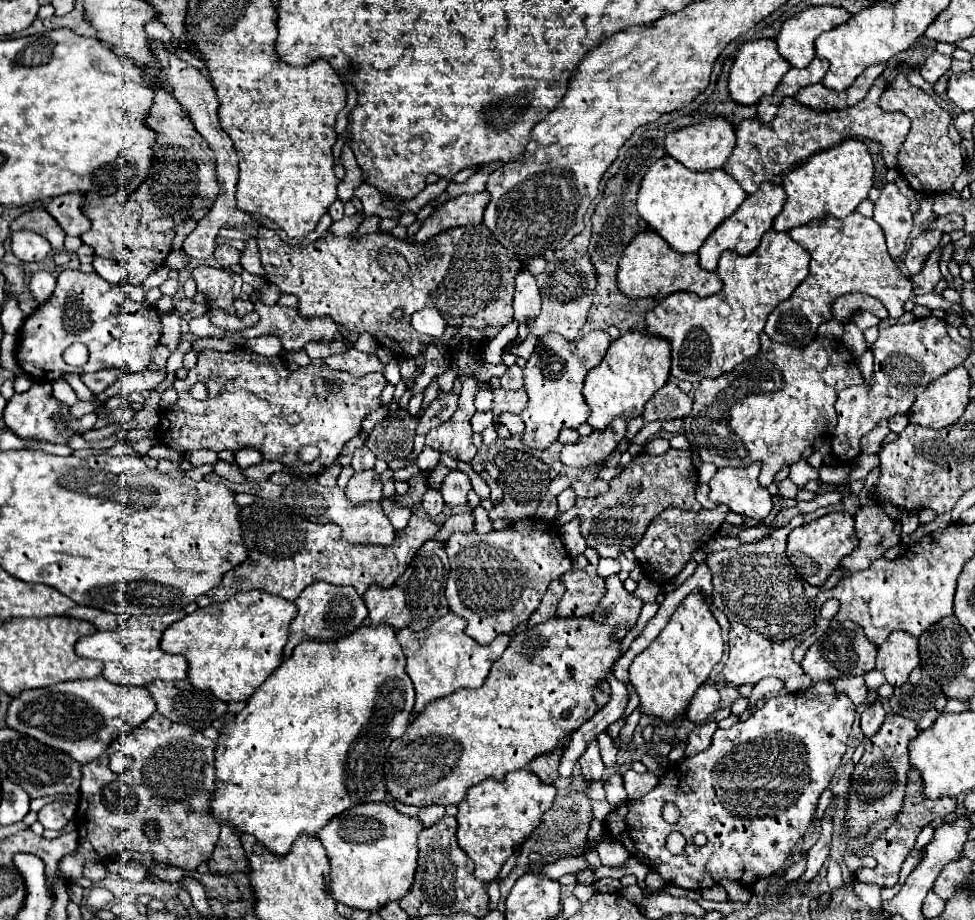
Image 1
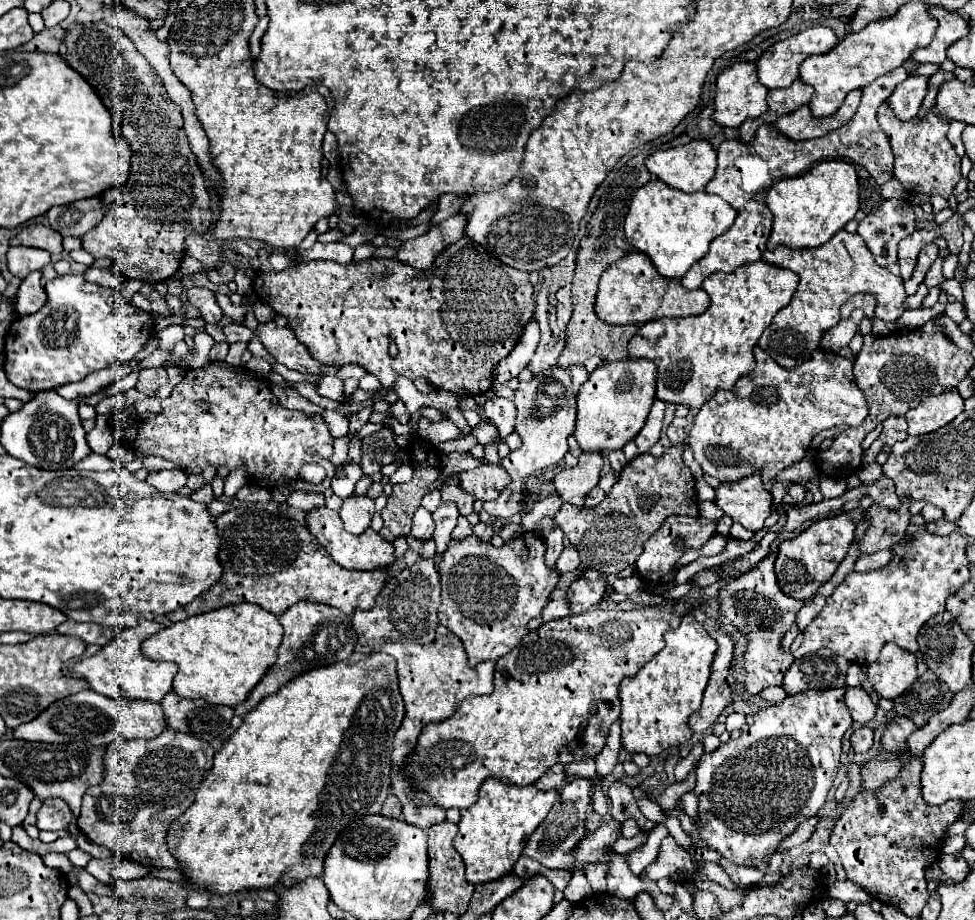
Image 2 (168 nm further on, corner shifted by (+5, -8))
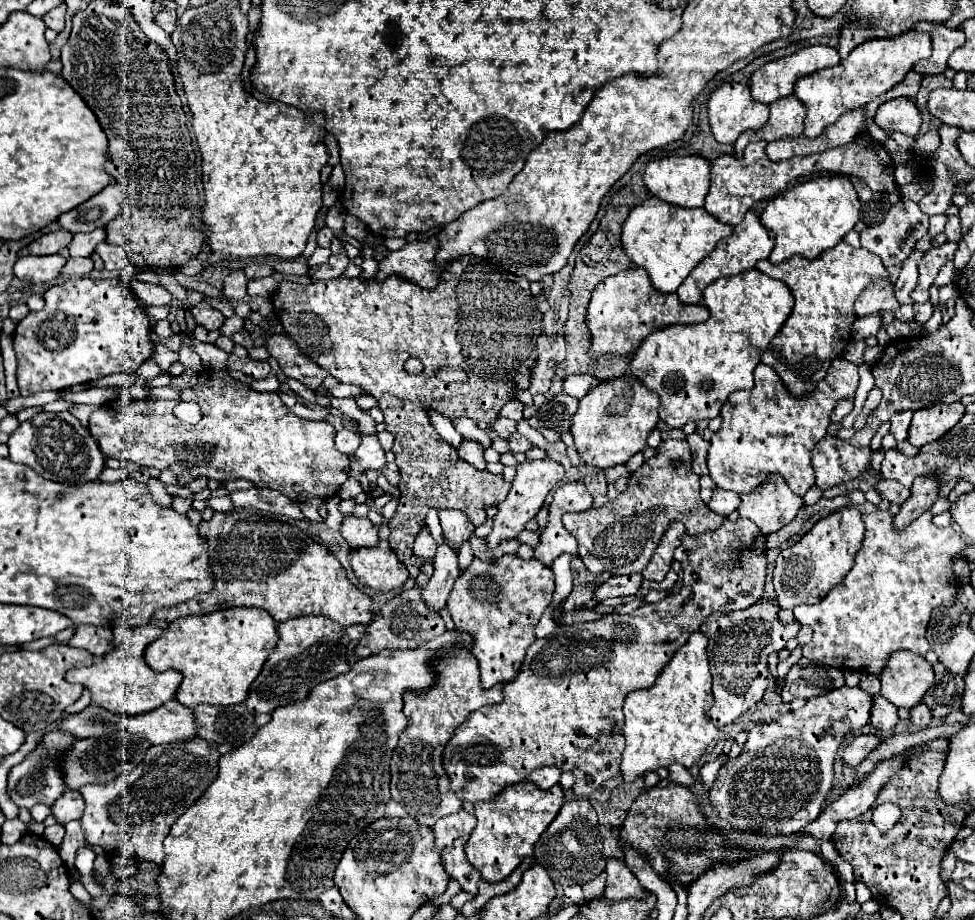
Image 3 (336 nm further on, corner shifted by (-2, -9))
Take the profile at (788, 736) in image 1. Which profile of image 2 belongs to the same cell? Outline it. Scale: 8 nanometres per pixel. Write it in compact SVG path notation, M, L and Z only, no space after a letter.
M845 687L841 689L807 689L785 697L781 703L761 709L753 715L753 723L743 729L741 737L723 743L715 753L703 755L697 767L699 817L697 829L711 849L717 849L725 859L753 867L757 861L771 857L773 849L795 831L799 823L817 815L831 789L841 755L841 739L853 725L845 705Z

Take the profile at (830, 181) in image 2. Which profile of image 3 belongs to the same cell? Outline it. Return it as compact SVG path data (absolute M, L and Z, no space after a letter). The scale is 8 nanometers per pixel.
M820 176L774 196L760 218L762 224L776 234L776 246L768 258L770 262L784 262L794 254L816 258L824 250L834 248L846 236L846 232L854 228L860 218L860 200L848 176Z

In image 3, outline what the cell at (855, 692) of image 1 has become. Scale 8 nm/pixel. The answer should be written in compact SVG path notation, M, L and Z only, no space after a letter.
M876 694L872 696L872 710L870 710L870 724L876 730L882 732L890 732L896 724L900 722L898 714L896 714L896 706L890 704L884 696Z

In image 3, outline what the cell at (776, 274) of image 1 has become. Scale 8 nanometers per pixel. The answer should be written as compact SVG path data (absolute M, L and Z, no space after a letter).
M754 268L754 270L746 270L746 272L742 272L736 276L718 278L714 284L710 284L710 286L704 290L704 304L706 304L706 308L710 310L710 318L708 318L706 322L702 322L702 324L674 324L674 326L670 326L670 328L662 328L662 332L652 332L646 340L642 340L642 344L638 346L638 350L634 352L632 362L630 362L632 374L634 374L638 380L642 380L650 390L656 390L656 392L658 392L658 396L660 396L660 420L666 422L666 424L672 426L672 428L682 428L682 426L684 426L686 422L690 422L690 420L698 422L698 420L716 418L716 416L720 414L722 404L726 402L726 398L728 398L732 392L736 392L736 390L750 390L750 388L752 388L752 384L754 384L754 366L758 366L762 352L768 348L768 344L770 344L770 340L774 338L774 334L782 328L782 324L784 324L786 318L790 316L792 306L794 306L794 298L792 298L790 288L788 288L782 280L768 278L766 274L762 274L760 270Z

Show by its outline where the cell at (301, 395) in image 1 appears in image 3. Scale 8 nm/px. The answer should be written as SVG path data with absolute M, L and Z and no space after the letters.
M204 368L198 372L198 384L186 388L182 398L186 402L196 402L202 410L202 420L192 426L184 424L174 416L174 400L128 400L124 404L122 396L114 402L104 404L90 416L90 434L98 442L104 456L114 456L118 460L132 460L142 468L170 468L178 474L178 484L206 476L220 482L246 478L254 486L272 488L282 492L294 502L304 502L312 496L334 496L340 486L348 480L350 460L346 454L334 450L334 426L330 422L302 420L292 414L276 392L256 392L250 386L234 380L228 370Z

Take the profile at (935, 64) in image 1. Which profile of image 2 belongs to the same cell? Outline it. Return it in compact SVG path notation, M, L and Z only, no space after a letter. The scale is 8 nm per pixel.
M907 77L903 83L899 83L899 87L895 87L895 91L889 95L887 103L893 109L895 117L901 121L911 121L915 119L921 101L927 93L927 81L929 77Z

